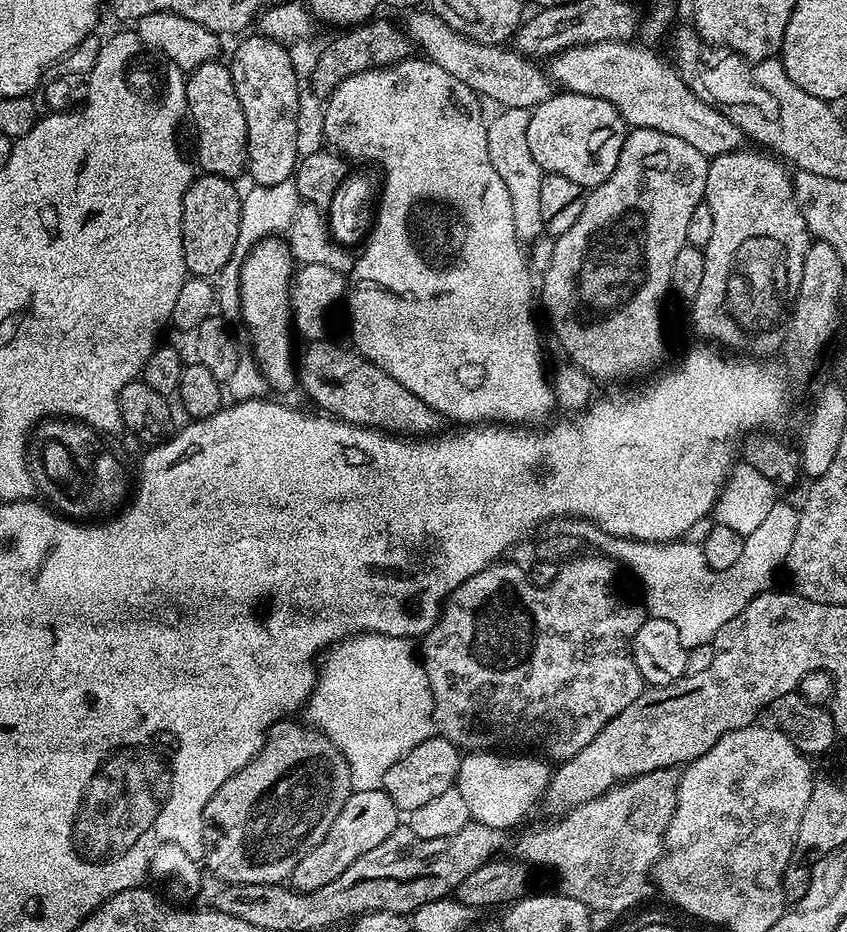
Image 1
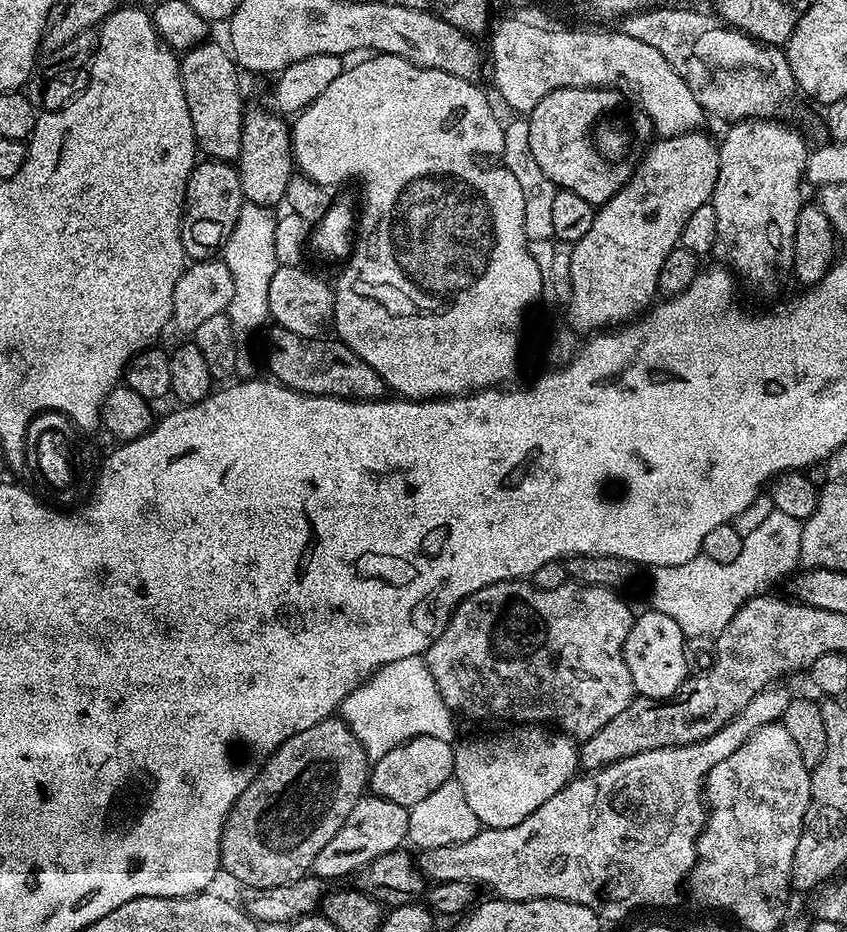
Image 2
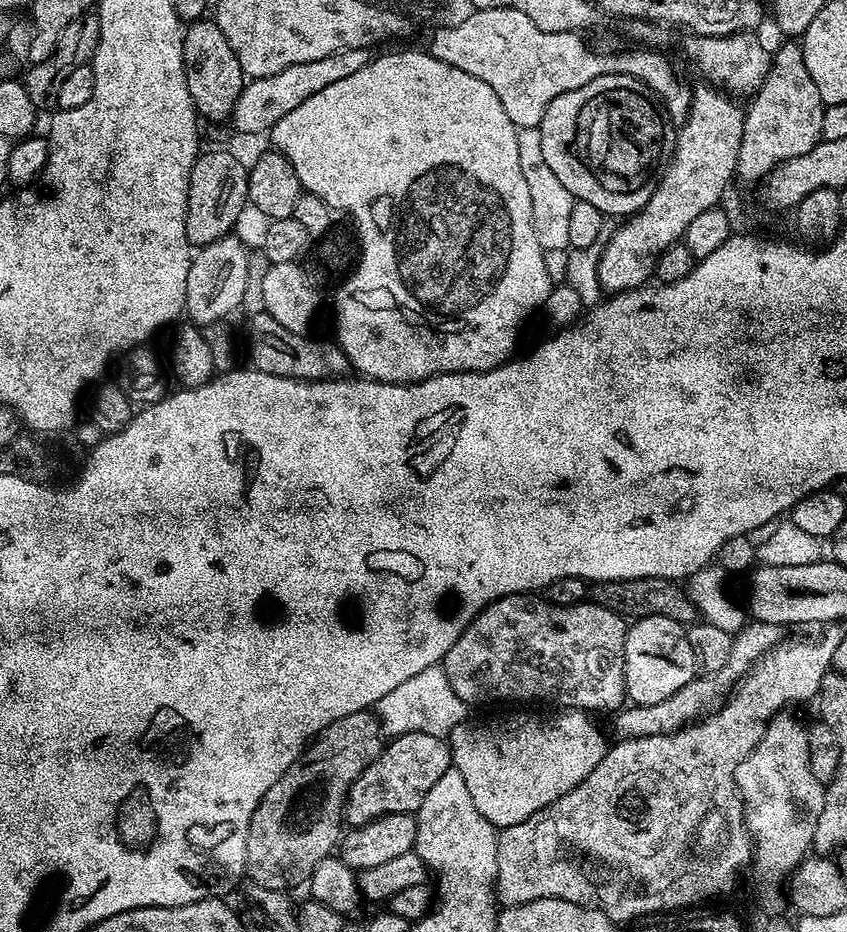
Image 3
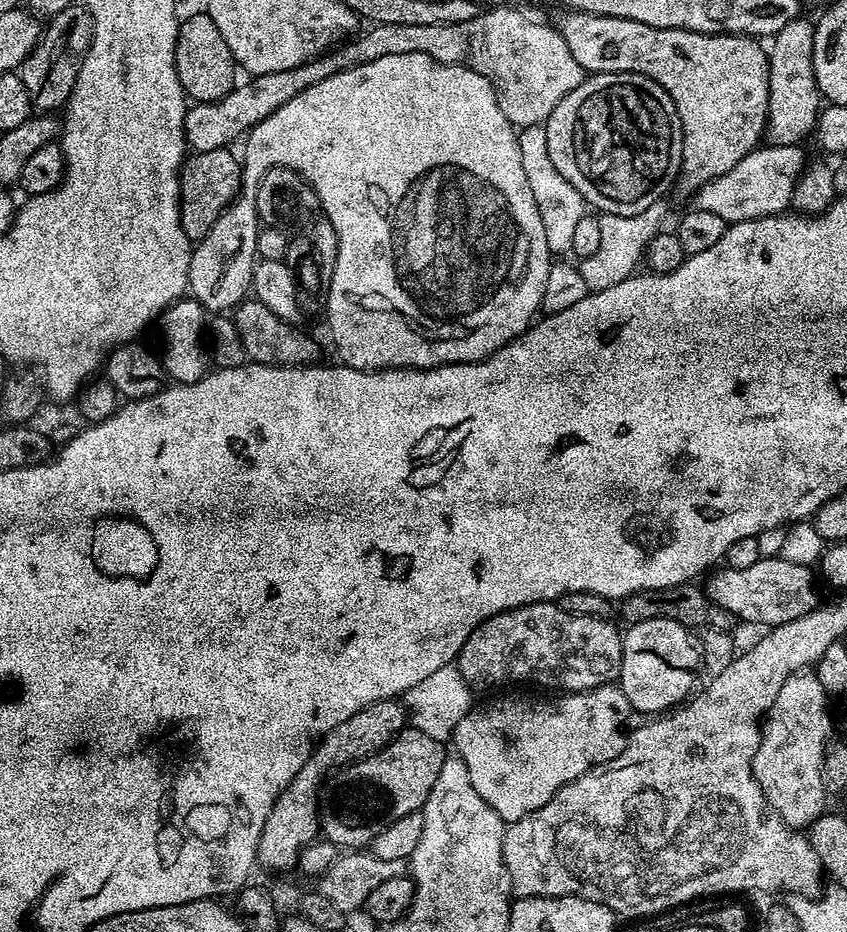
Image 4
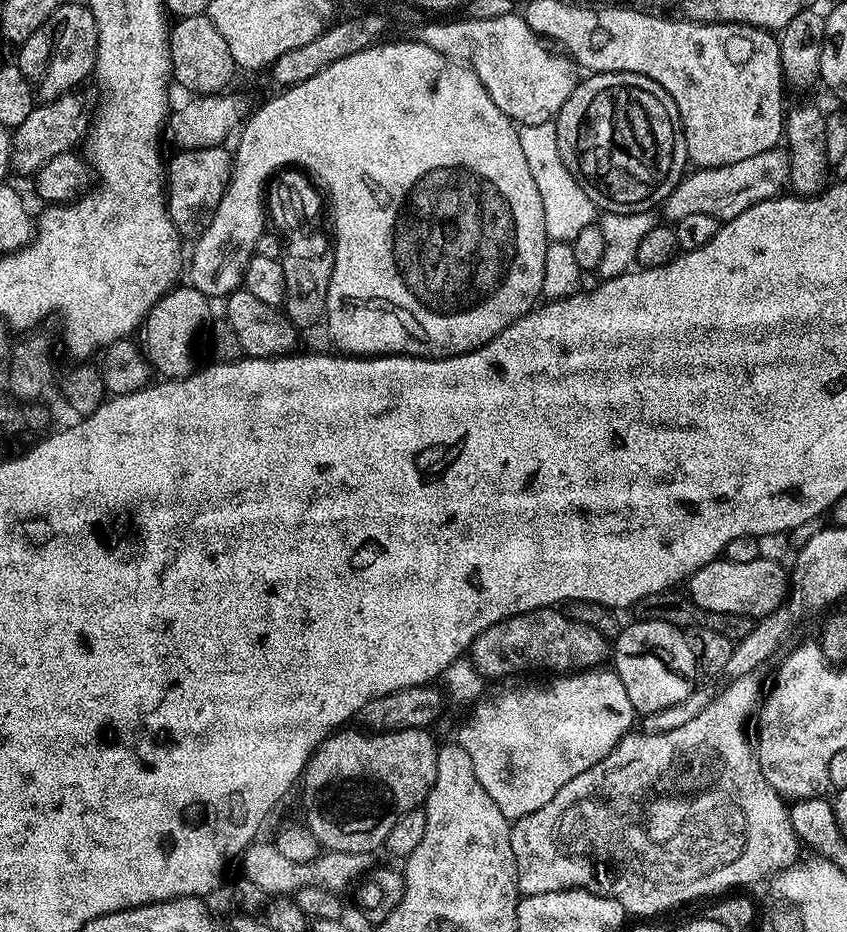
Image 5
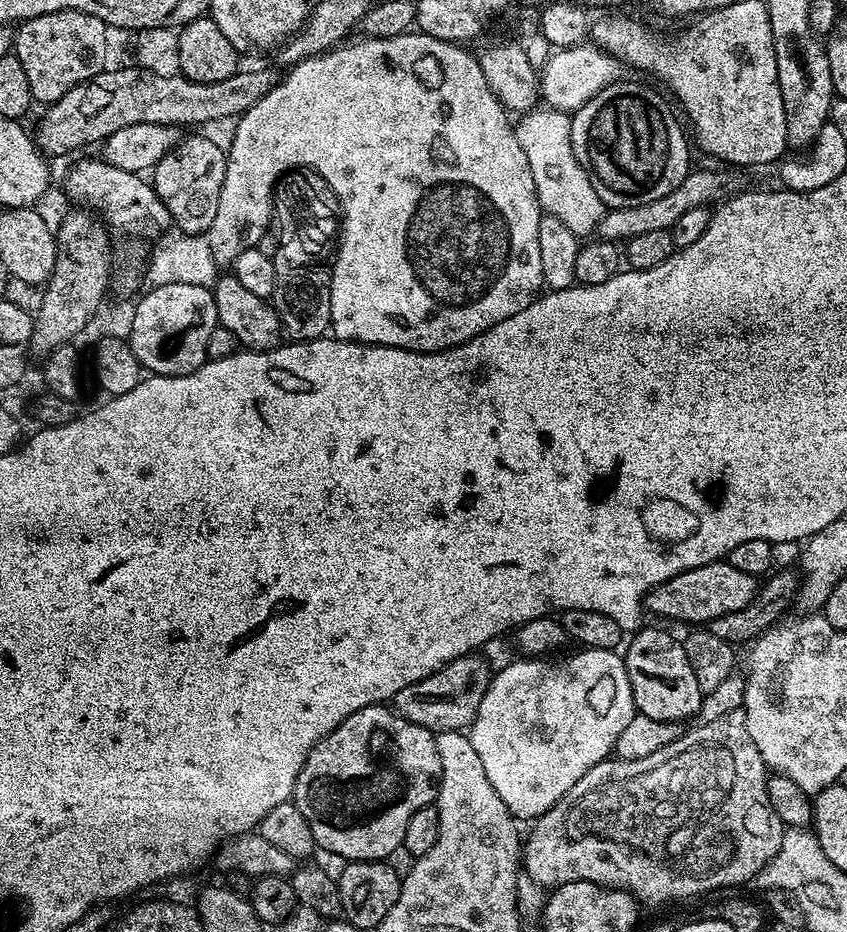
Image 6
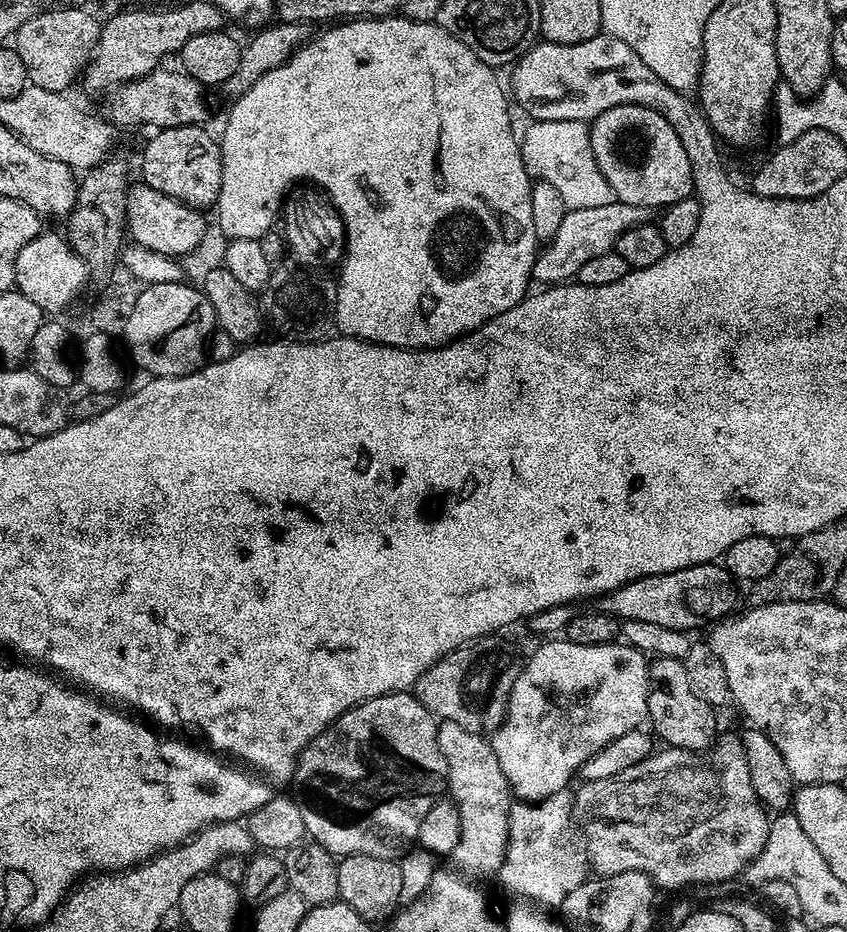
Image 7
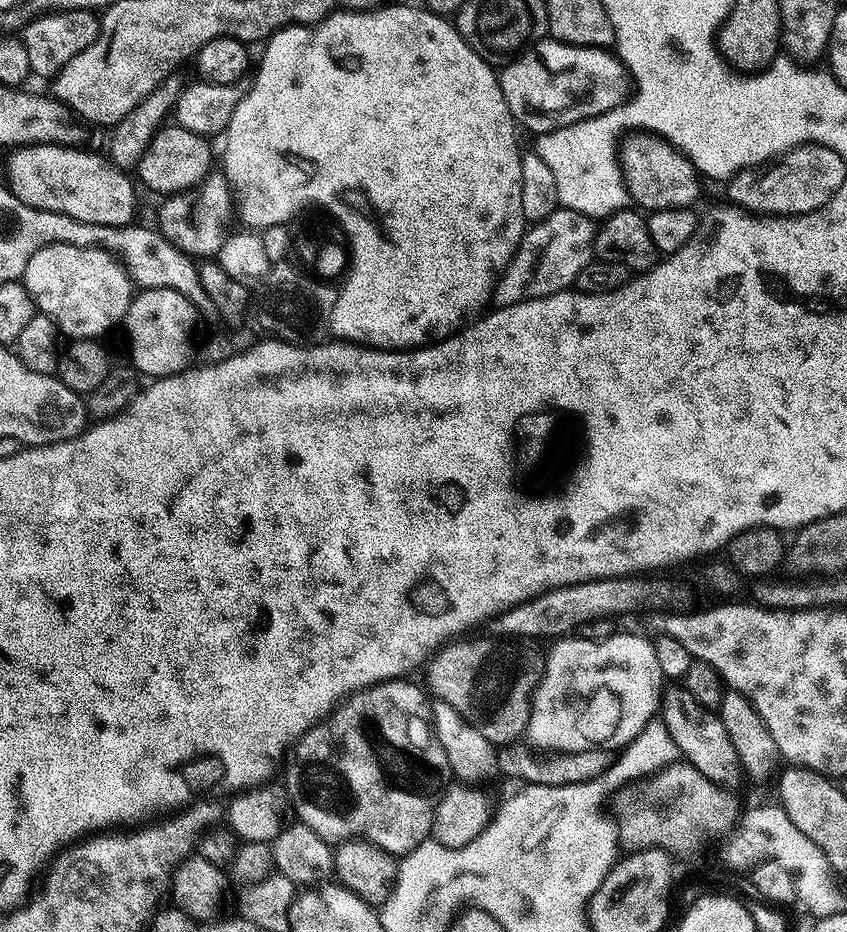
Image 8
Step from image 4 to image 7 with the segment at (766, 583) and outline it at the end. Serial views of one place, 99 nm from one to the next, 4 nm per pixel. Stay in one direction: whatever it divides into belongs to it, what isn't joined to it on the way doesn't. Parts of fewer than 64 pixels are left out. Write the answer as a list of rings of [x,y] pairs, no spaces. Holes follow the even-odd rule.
[[[723,563],[695,564],[623,584],[618,590],[599,597],[598,608],[620,622],[637,620],[640,624],[657,624],[660,627],[657,629],[672,634],[685,634],[691,628],[711,626],[725,619],[735,609],[732,608],[736,604],[735,586],[733,576]]]

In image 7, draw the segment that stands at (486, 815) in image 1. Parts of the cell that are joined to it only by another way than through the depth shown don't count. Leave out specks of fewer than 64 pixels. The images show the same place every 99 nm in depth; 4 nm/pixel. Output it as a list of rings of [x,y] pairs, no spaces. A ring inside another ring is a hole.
[[[565,638],[545,640],[517,671],[508,713],[490,736],[509,788],[524,802],[565,791],[586,758],[648,719],[650,660],[645,653],[628,642],[576,645]]]

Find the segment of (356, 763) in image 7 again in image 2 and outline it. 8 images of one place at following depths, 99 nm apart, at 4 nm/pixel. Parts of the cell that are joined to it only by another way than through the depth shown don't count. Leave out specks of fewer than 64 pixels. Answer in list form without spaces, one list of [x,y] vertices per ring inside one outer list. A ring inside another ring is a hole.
[[[415,736],[413,740],[394,746],[394,750],[390,750],[381,760],[371,765],[371,791],[382,798],[398,802],[403,808],[409,810],[415,808],[418,802],[422,802],[422,798],[430,798],[430,794],[434,794],[438,786],[453,779],[456,770],[456,748],[448,743],[449,741],[442,736]]]

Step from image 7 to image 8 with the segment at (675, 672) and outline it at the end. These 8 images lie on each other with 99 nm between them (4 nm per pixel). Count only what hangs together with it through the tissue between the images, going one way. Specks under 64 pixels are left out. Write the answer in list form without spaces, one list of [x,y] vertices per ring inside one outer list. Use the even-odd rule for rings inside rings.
[[[684,686],[665,687],[662,693],[662,719],[670,738],[678,746],[681,757],[701,772],[706,778],[721,786],[733,786],[742,780],[742,771],[735,748],[730,742],[719,715],[695,700],[694,694]]]

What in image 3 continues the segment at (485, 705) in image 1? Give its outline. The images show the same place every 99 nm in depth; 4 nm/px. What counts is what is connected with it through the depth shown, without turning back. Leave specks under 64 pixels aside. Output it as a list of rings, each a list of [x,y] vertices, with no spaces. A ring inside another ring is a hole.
[[[521,594],[519,596],[503,596],[500,600],[486,605],[468,624],[468,629],[454,642],[454,646],[446,653],[442,667],[450,678],[450,686],[458,698],[469,705],[476,704],[479,700],[545,700],[548,704],[560,704],[564,710],[583,710],[589,714],[596,712],[615,713],[625,703],[624,691],[624,643],[629,625],[612,608],[604,604],[588,604],[589,602],[554,604],[551,599],[543,598],[536,594]]]

